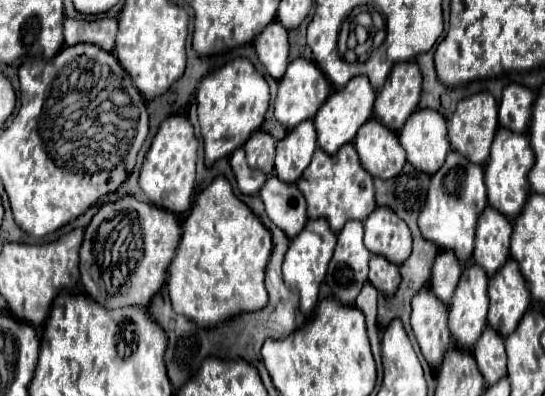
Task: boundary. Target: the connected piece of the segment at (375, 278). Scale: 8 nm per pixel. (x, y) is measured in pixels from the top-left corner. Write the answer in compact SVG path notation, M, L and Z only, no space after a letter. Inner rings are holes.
M372 255L370 259L370 275L368 275L370 283L374 285L374 289L382 295L394 295L394 287L398 287L398 267L394 267L392 263L388 263L384 257Z

